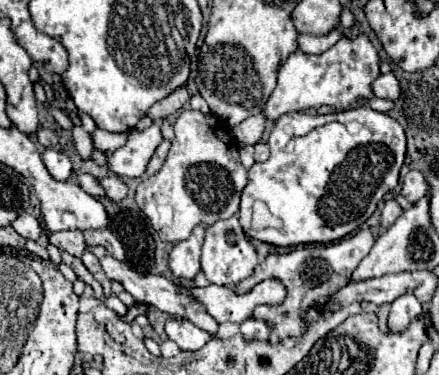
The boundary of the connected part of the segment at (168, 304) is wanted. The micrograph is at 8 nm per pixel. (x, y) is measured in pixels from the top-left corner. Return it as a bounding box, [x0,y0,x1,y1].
[88,246,218,336]

